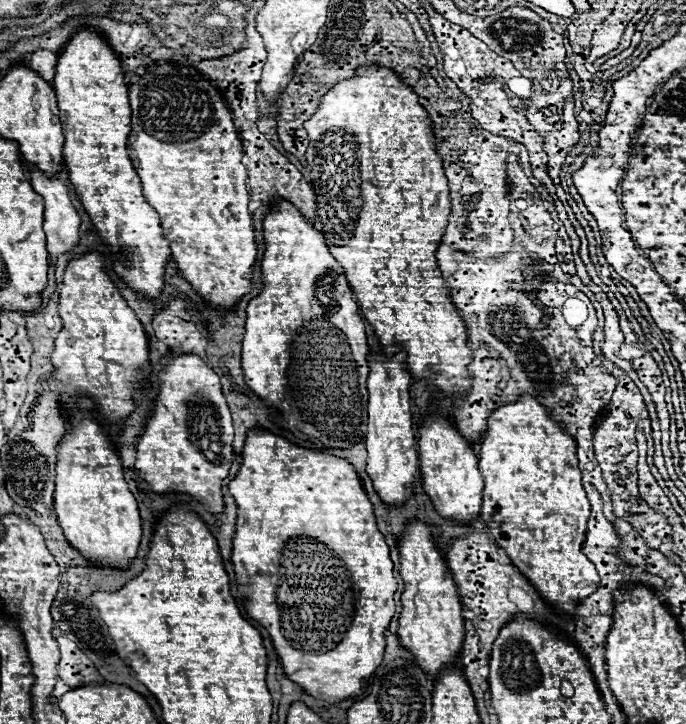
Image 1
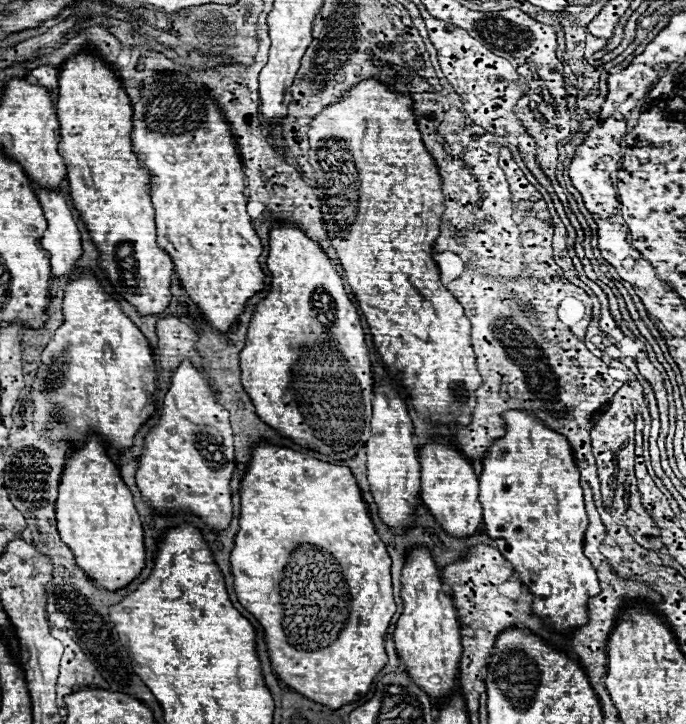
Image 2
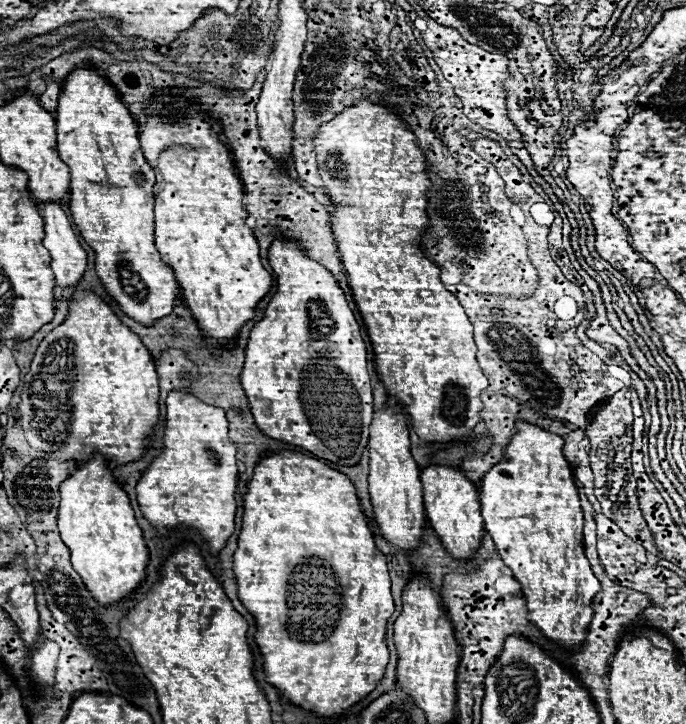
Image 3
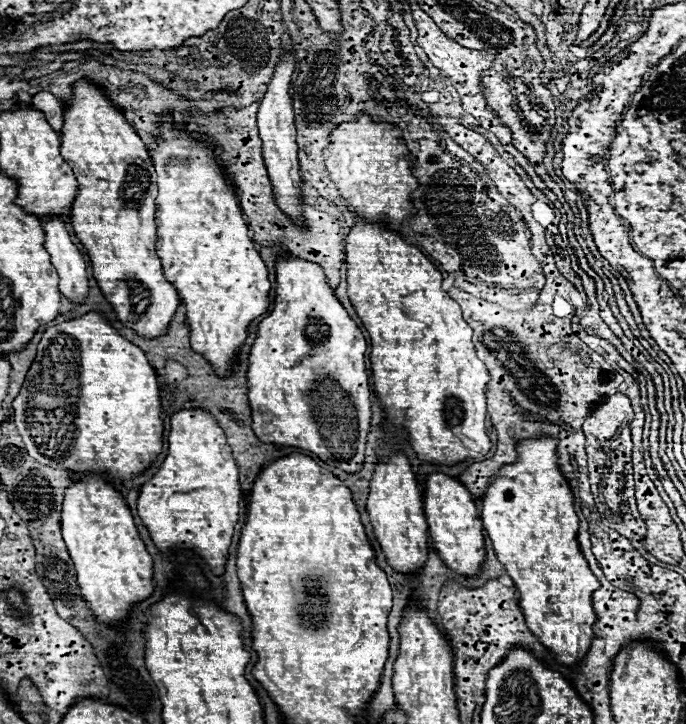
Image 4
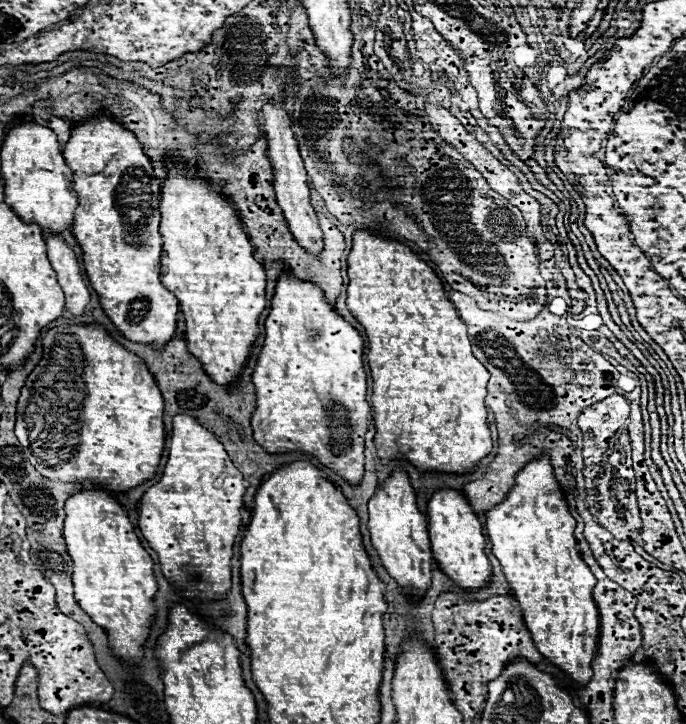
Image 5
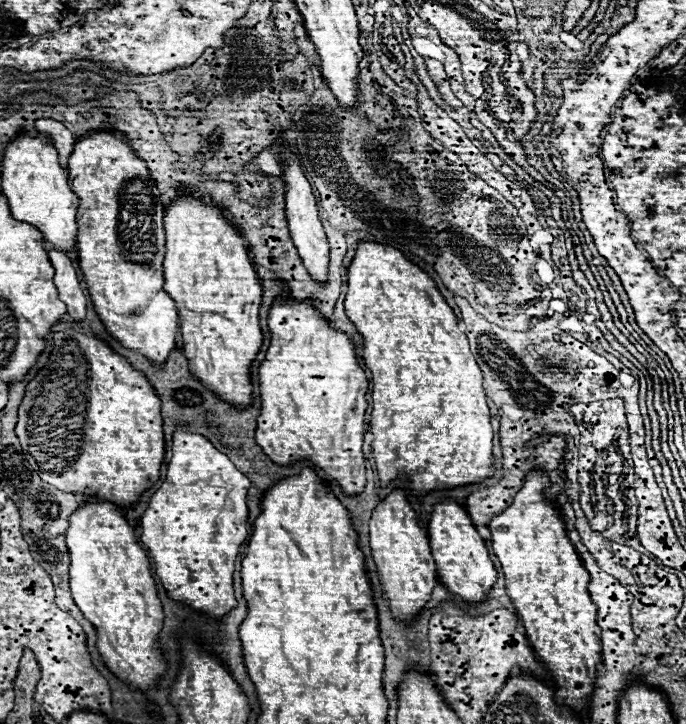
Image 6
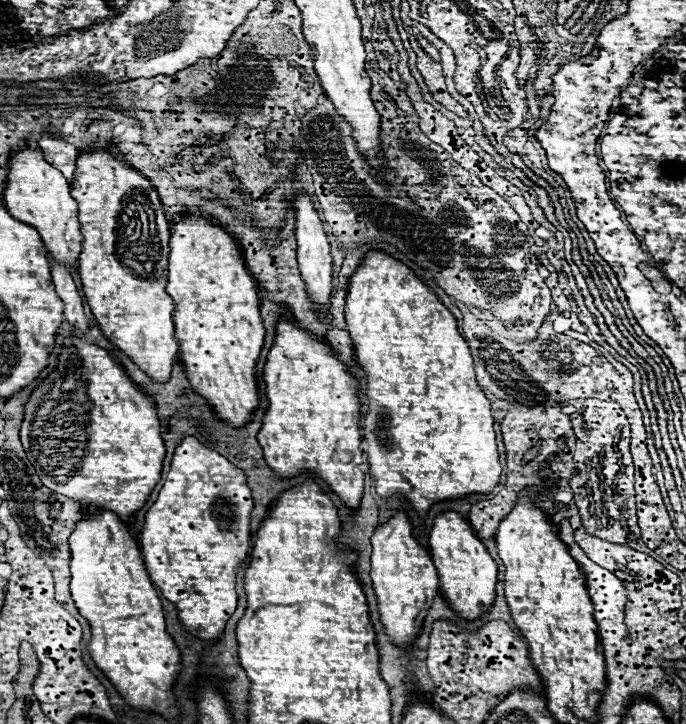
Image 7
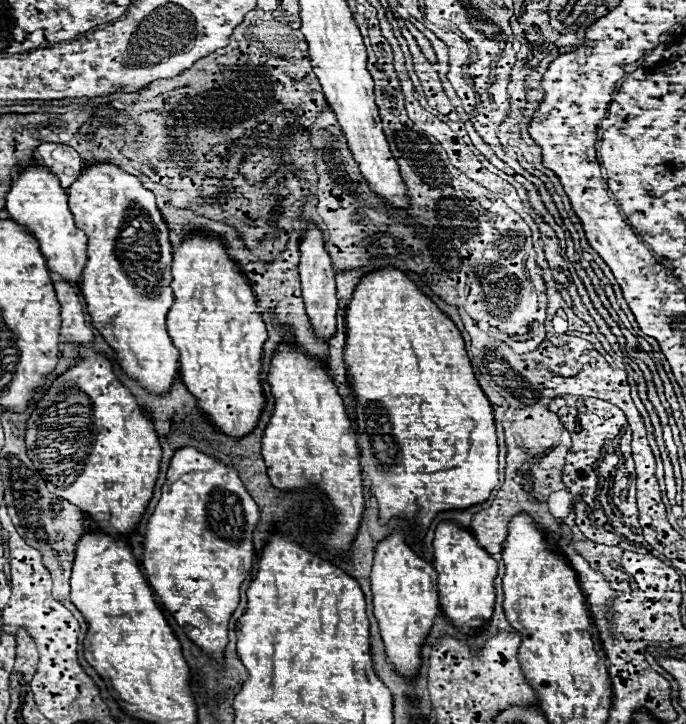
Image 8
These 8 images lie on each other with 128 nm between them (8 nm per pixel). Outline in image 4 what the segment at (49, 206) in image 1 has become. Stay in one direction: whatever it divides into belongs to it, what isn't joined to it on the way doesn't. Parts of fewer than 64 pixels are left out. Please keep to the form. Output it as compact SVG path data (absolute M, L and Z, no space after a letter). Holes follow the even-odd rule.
M48 216L44 220L46 230L46 250L52 256L52 266L60 276L60 292L80 304L88 294L88 276L86 276L86 260L70 240L66 224L60 216Z

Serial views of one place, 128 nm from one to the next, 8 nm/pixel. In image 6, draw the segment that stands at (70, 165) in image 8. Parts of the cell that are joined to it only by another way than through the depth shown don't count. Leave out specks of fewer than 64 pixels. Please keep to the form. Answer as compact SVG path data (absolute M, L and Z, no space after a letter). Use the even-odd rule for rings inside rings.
M40 118L40 120L36 120L36 130L52 136L52 142L54 142L58 154L60 154L60 164L66 168L68 156L72 152L74 142L76 142L76 136L62 122L52 120L52 118Z

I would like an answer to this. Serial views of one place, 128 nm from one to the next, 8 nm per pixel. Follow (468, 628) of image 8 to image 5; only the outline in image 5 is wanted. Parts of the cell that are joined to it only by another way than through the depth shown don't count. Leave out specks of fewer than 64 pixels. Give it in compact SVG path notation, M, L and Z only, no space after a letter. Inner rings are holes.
M440 488L438 492L432 494L428 502L428 530L430 530L432 552L434 552L438 566L458 586L466 590L476 590L490 582L492 566L484 552L486 538L482 534L482 524L478 516L474 514L474 510L470 508L468 500L458 490Z

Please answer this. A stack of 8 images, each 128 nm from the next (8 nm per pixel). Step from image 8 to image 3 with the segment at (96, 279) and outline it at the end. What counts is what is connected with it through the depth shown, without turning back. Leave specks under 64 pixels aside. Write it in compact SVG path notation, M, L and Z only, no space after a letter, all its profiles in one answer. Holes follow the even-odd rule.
M76 68L62 82L62 92L56 108L58 154L70 168L70 212L82 238L96 252L96 274L106 292L122 306L122 310L144 326L152 326L158 318L168 316L176 300L174 270L162 262L154 246L154 170L144 160L138 142L138 126L120 100L116 88L96 70Z

